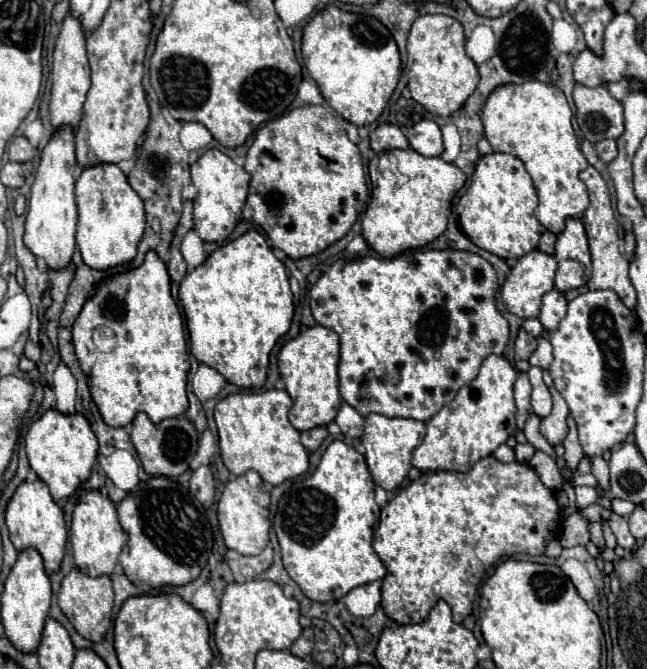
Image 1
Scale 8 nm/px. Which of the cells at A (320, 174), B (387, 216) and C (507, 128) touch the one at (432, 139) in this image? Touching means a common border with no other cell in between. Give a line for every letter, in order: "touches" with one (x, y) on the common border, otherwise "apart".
A: apart
B: touches (422, 154)
C: apart

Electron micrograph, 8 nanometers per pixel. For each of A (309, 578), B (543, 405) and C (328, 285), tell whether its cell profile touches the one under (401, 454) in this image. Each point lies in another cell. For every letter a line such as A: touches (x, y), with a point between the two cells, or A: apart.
A: touches (368, 469)
B: apart
C: touches (395, 417)

